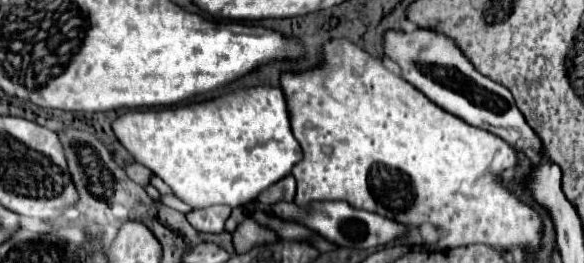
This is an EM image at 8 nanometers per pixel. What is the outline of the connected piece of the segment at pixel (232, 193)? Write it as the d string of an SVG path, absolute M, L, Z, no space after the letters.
M269 85L235 89L211 101L179 105L175 109L127 111L119 115L111 127L119 143L133 155L137 163L149 167L175 191L181 201L193 205L195 209L223 203L241 207L243 203L253 201L263 189L289 175L293 165L303 157L303 151L291 133L285 97L281 95L279 87Z

